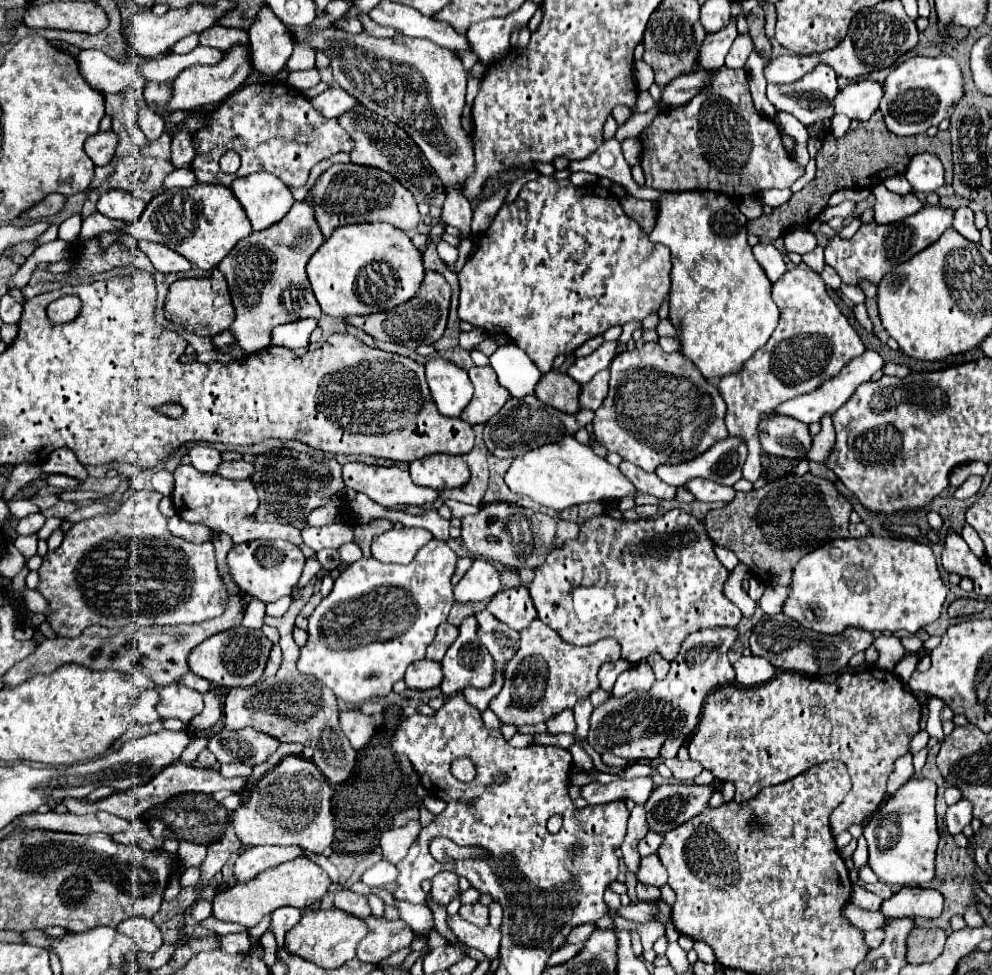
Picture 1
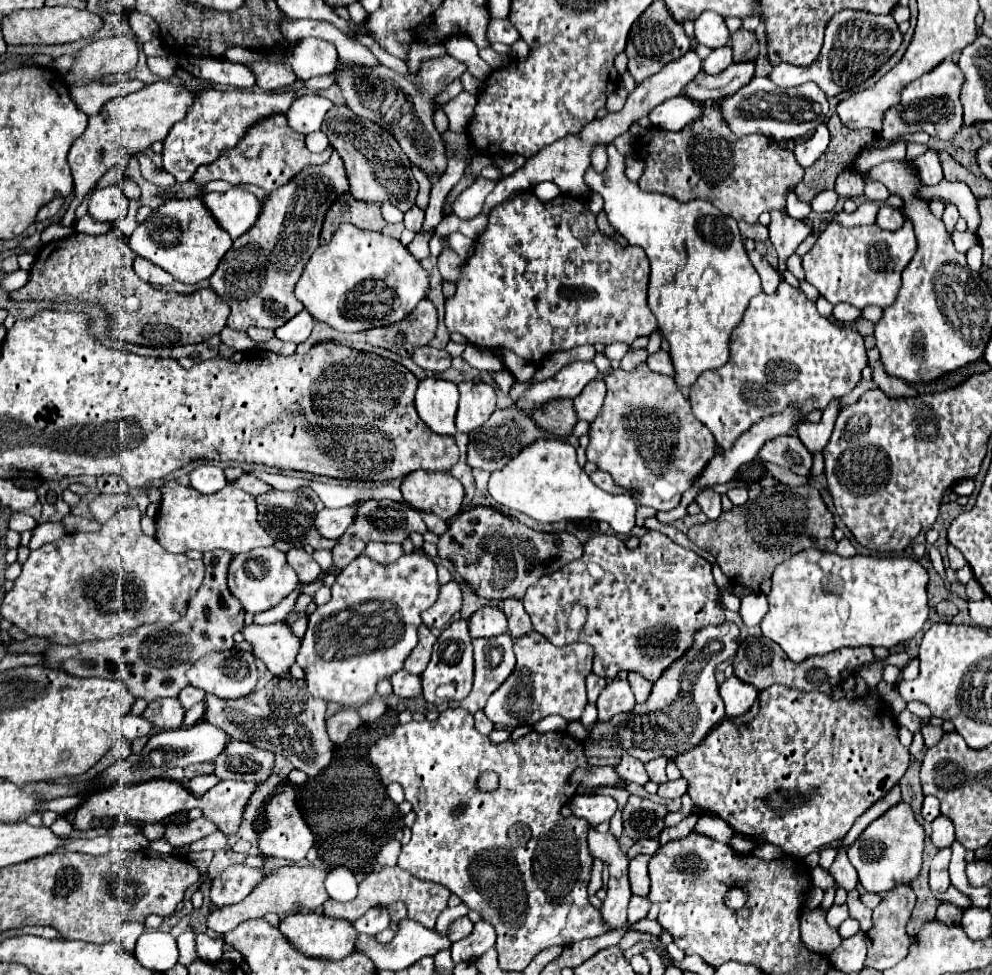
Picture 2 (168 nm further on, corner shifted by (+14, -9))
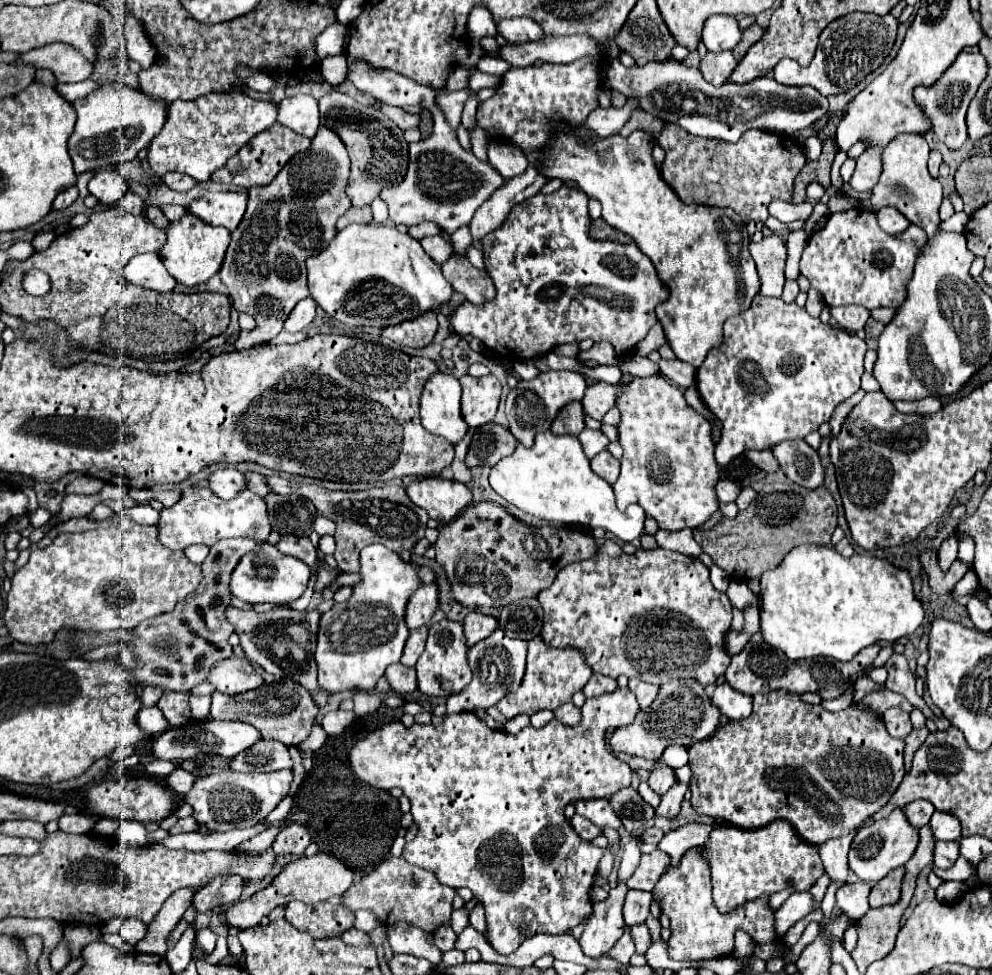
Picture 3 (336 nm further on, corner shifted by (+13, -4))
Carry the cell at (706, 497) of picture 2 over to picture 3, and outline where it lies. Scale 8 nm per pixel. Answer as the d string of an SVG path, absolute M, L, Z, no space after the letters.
M720 480L720 482L716 484L716 498L718 498L720 504L724 504L724 502L734 502L736 496L738 496L738 490L740 490L740 486L738 486L736 482Z

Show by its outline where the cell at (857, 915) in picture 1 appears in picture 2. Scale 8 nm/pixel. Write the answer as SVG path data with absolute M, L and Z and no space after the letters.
M813 909L801 915L801 941L809 951L825 955L841 943L841 937L837 929L825 923L825 911Z

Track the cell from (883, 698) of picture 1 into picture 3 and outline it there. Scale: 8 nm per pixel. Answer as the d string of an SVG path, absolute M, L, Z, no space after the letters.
M776 690L774 694L756 694L754 696L754 710L750 714L750 718L746 720L738 720L738 722L728 722L726 726L718 728L706 742L698 742L692 744L688 748L690 754L690 770L692 770L692 806L698 814L706 814L718 820L726 820L738 828L762 828L768 826L774 820L786 820L794 826L796 834L810 842L810 844L822 844L830 838L838 838L842 834L848 834L856 828L862 826L862 822L866 818L870 818L874 812L878 812L888 800L890 796L896 792L898 784L902 782L906 770L904 770L904 758L902 758L902 750L904 750L904 740L896 740L888 734L884 720L878 714L872 714L868 710L860 710L858 706L850 706L842 712L828 712L824 706L812 706L806 704L798 694L786 694L786 690Z

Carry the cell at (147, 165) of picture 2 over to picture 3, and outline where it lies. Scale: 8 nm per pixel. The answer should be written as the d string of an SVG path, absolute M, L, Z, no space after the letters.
M168 174L166 178L162 178L164 180L164 184L168 186L168 188L172 188L172 190L176 190L176 192L186 192L186 190L190 190L190 188L194 188L198 182L194 180L194 178L190 178L190 176L186 176L186 174Z

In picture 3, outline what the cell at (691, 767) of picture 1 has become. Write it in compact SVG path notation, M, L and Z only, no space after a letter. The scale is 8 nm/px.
M676 782L660 800L660 806L656 808L658 816L668 816L674 818L680 812L680 802L684 798L684 792L688 790L688 784L684 782Z

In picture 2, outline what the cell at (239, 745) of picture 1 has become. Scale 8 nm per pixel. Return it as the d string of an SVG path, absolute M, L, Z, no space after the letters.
M233 741L215 761L215 775L219 779L265 781L275 767L275 753L263 751L251 743Z

